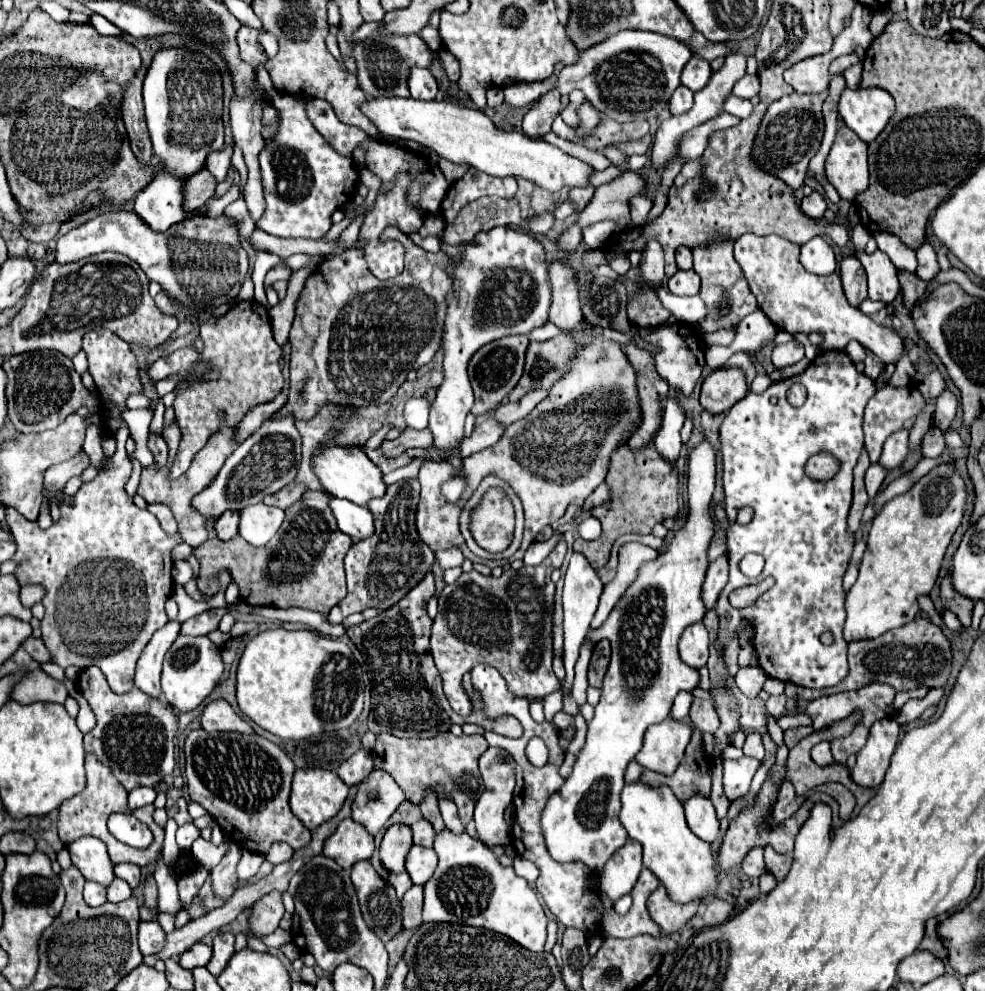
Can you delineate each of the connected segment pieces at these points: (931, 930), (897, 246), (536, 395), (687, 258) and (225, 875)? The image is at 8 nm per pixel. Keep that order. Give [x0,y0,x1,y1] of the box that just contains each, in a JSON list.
[[920,919,948,959],[876,233,916,273],[494,389,550,425],[676,247,692,269],[210,841,242,899]]

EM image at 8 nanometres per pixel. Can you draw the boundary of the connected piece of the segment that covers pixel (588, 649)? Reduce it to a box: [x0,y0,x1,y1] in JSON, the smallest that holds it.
[572,641,594,705]

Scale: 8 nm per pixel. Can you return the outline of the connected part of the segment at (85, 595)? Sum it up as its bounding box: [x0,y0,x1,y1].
[6,425,176,693]

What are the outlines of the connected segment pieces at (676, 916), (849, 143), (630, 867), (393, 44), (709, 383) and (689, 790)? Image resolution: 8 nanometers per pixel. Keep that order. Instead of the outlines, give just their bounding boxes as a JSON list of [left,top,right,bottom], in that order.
[[648,887,700,933],[826,125,868,201],[600,839,642,901],[352,35,434,97],[700,369,748,415],[640,729,710,799]]

